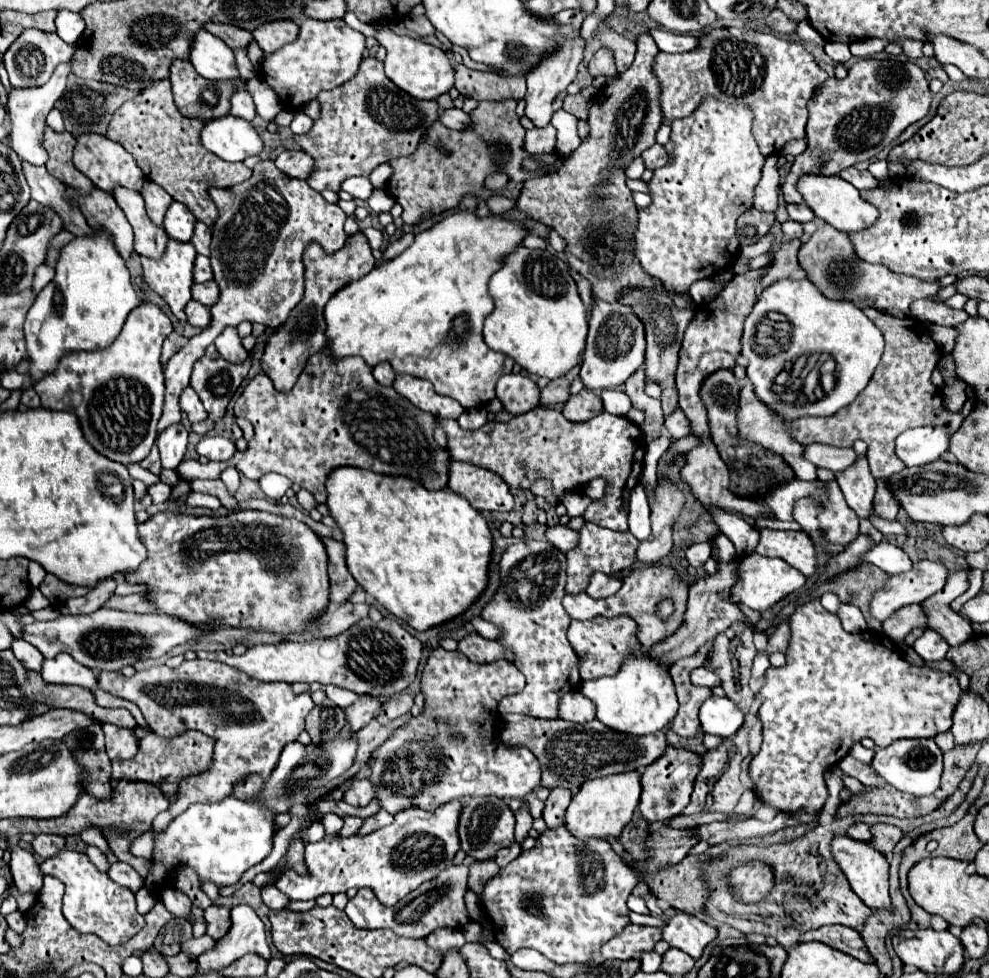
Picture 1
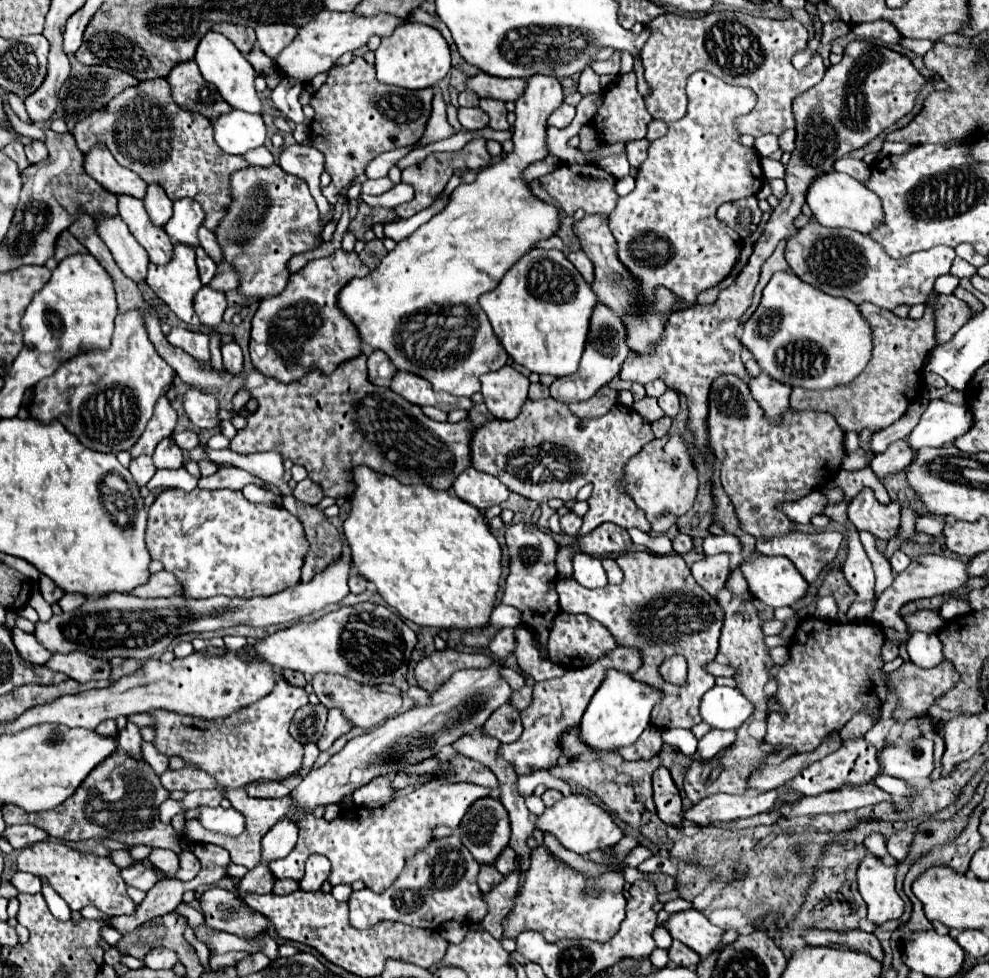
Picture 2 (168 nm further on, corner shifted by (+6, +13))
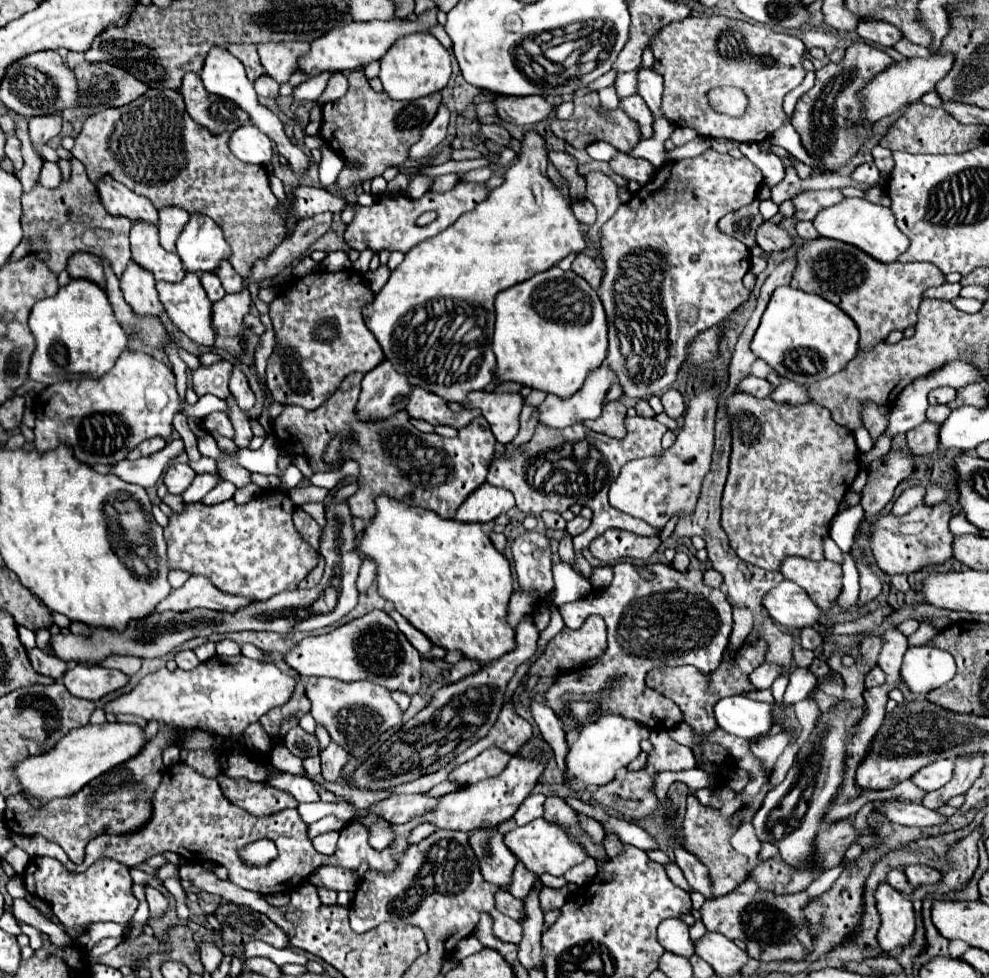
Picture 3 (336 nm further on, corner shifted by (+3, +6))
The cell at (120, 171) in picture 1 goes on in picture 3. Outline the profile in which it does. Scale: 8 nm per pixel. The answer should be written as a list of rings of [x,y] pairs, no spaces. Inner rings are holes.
[[[102,175],[96,183],[96,189],[102,199],[102,205],[110,215],[124,215],[130,221],[158,221],[158,211],[154,209],[150,199],[136,195],[126,185],[114,181],[110,175]]]

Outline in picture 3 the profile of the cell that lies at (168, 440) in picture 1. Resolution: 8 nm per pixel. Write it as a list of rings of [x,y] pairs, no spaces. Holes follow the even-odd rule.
[[[172,463],[170,469],[164,471],[164,485],[168,487],[170,493],[174,495],[180,495],[194,479],[194,469],[190,469],[190,465],[186,463]]]

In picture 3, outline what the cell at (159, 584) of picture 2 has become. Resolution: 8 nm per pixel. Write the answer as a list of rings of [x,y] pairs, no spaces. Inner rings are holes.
[[[192,575],[182,587],[172,589],[166,599],[162,599],[156,609],[158,611],[190,611],[194,607],[206,607],[206,609],[226,609],[236,611],[242,605],[248,605],[250,601],[244,597],[234,597],[218,591],[206,577]]]

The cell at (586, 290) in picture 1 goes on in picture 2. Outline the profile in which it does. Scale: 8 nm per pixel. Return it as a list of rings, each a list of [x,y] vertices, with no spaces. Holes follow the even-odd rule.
[[[577,250],[577,252],[569,252],[569,262],[583,274],[583,278],[587,278],[587,282],[591,284],[593,282],[593,264],[591,260],[583,254],[583,250]]]

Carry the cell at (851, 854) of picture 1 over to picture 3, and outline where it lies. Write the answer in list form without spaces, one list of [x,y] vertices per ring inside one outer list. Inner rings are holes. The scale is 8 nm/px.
[[[888,883],[878,885],[874,899],[880,915],[880,929],[878,929],[880,947],[886,953],[902,949],[904,945],[910,943],[916,929],[912,903],[904,893],[898,893],[898,889],[894,889]]]

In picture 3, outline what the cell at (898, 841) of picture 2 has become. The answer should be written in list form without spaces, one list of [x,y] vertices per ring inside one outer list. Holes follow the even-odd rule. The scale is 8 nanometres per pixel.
[[[906,865],[904,869],[908,881],[918,887],[922,883],[936,883],[940,881],[940,873],[936,869],[930,869],[928,865]]]

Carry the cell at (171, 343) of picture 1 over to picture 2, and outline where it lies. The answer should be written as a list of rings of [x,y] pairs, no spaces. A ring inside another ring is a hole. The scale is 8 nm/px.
[[[171,328],[171,334],[167,336],[167,340],[185,350],[189,356],[193,356],[199,364],[209,364],[211,362],[211,354],[209,354],[209,336],[201,334],[201,332],[189,332],[183,328]]]

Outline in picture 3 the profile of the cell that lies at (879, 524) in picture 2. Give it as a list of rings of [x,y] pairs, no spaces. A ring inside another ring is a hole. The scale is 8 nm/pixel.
[[[938,503],[934,507],[918,505],[910,511],[908,517],[900,519],[894,515],[882,515],[874,521],[870,529],[870,547],[878,567],[888,573],[906,573],[918,571],[932,563],[944,563],[952,557],[952,533],[948,531],[950,521],[950,507],[946,503]],[[910,519],[910,521],[908,521]]]

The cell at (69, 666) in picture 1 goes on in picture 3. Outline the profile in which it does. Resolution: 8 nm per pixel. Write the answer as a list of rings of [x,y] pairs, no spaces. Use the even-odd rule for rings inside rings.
[[[76,663],[68,667],[68,671],[62,675],[62,683],[68,687],[68,691],[80,699],[94,699],[98,701],[110,691],[116,691],[128,683],[128,675],[106,669],[100,665],[84,665]]]

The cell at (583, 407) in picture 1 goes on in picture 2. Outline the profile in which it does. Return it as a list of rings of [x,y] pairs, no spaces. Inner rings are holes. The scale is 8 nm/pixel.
[[[603,386],[603,390],[599,390],[599,394],[595,394],[595,398],[581,402],[581,404],[571,404],[569,410],[579,418],[601,418],[615,404],[617,404],[617,390]]]

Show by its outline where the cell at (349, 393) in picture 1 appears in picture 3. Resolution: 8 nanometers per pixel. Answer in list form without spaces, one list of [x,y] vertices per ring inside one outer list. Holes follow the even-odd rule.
[[[350,373],[342,385],[338,387],[338,391],[324,401],[318,409],[314,411],[304,411],[302,407],[296,405],[284,405],[282,413],[272,421],[272,433],[276,439],[276,447],[282,453],[288,455],[302,455],[306,457],[310,469],[314,473],[322,473],[322,471],[330,471],[330,469],[340,469],[346,461],[356,461],[360,465],[360,475],[358,475],[358,491],[348,499],[348,507],[352,511],[354,517],[360,517],[364,521],[370,521],[376,513],[374,507],[374,497],[378,495],[390,495],[396,497],[408,505],[418,505],[430,511],[436,511],[440,517],[452,519],[456,515],[456,509],[460,507],[460,503],[486,481],[486,473],[490,467],[490,461],[494,459],[494,435],[490,433],[490,425],[486,425],[484,417],[474,419],[470,425],[466,425],[458,437],[454,439],[446,439],[440,437],[438,433],[422,433],[418,431],[412,423],[410,423],[410,415],[406,411],[398,411],[386,419],[376,419],[376,421],[362,421],[356,413],[356,403],[360,397],[360,383],[362,383],[362,373]],[[342,435],[342,449],[340,449],[340,459],[336,461],[336,465],[330,465],[322,459],[328,443],[336,437]]]

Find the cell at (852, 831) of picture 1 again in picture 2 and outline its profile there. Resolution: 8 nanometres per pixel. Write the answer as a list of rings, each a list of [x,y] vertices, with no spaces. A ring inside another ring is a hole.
[[[871,834],[871,836],[867,836],[867,842],[865,842],[865,846],[867,846],[867,850],[873,854],[873,856],[877,856],[877,858],[885,858],[885,856],[889,856],[889,852],[887,852],[887,848],[885,848],[885,838],[881,836],[881,834]]]

